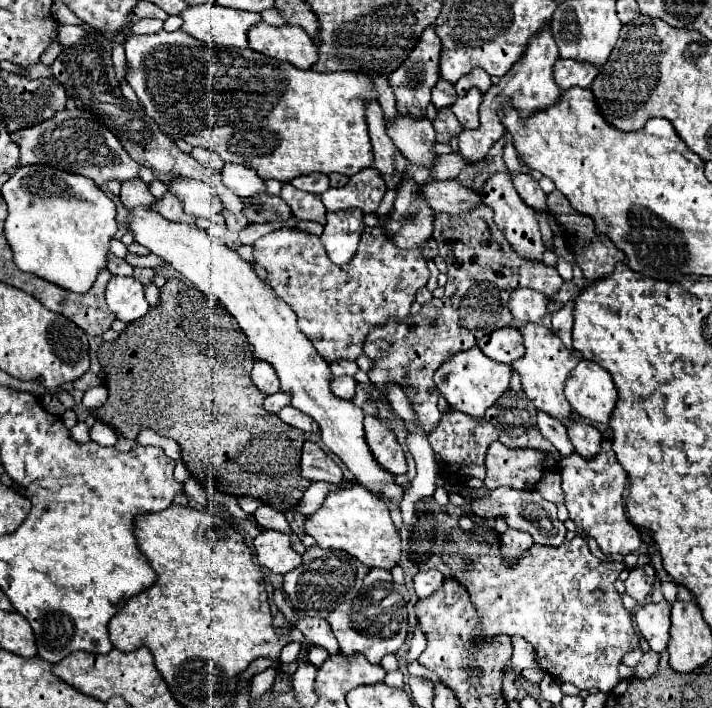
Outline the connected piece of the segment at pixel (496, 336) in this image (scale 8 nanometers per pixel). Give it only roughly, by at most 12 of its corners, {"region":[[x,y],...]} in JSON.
{"region":[[495,329],[477,345],[489,359],[511,365],[523,357],[523,337]]}

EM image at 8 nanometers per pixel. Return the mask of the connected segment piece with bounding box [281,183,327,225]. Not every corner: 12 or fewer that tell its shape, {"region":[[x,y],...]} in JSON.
{"region":[[283,185],[281,199],[301,221],[325,225],[319,195]]}

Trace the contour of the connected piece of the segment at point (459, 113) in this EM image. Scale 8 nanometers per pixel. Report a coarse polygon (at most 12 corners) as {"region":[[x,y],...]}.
{"region":[[479,89],[459,97],[451,111],[465,129],[479,127]]}

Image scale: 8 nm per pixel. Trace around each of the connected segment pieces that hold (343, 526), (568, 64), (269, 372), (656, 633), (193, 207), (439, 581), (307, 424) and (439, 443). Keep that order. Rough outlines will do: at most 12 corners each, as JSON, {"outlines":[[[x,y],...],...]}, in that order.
{"outlines":[[[359,483],[305,519],[319,547],[369,569],[401,555],[387,505]],[[557,59],[553,79],[563,91],[589,89],[597,67]],[[255,361],[251,379],[265,395],[281,389],[275,369]],[[669,601],[647,603],[637,627],[655,653],[667,647]],[[193,179],[169,187],[193,217],[215,217],[223,203],[213,187]],[[419,571],[413,577],[417,597],[429,597],[443,585],[439,571]],[[291,405],[279,411],[287,425],[305,433],[317,433],[319,427],[311,417]],[[451,409],[429,435],[445,479],[485,479],[499,435],[489,421]]]}

